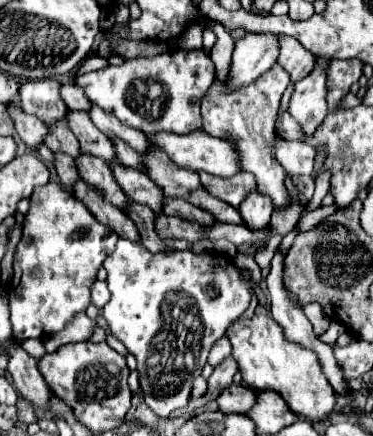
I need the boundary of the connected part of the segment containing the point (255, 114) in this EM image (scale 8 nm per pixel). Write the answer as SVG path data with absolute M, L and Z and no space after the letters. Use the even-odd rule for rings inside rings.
M275 63L273 69L269 69L269 73L255 79L251 85L229 87L229 75L223 81L215 79L201 101L203 129L209 135L217 135L223 139L225 135L231 135L237 139L233 141L233 145L237 147L237 151L241 151L241 155L245 155L245 171L257 177L257 189L261 191L261 195L267 195L273 201L273 209L285 209L289 205L289 195L285 189L287 171L271 155L271 145L277 139L273 125L281 95L289 81L289 73L279 63Z

